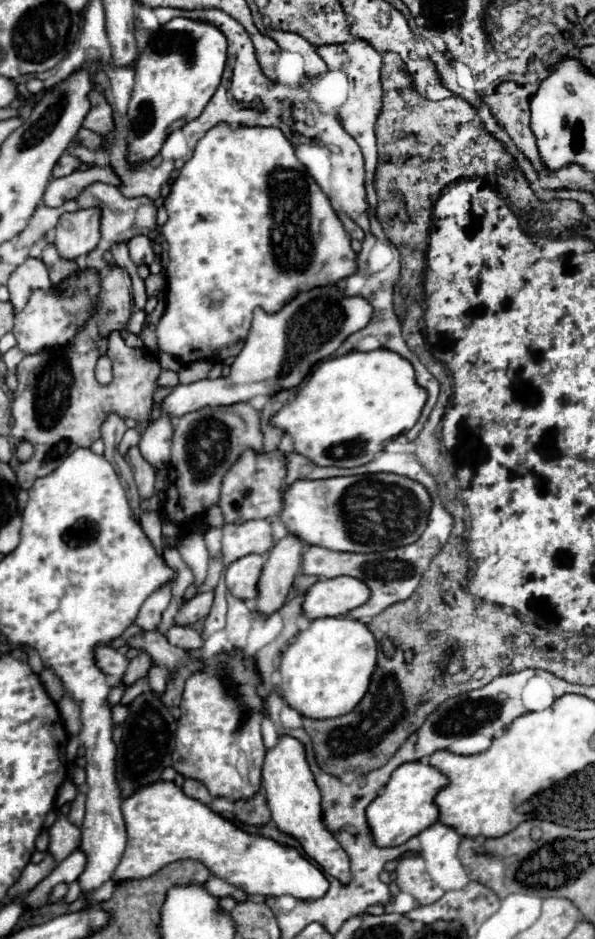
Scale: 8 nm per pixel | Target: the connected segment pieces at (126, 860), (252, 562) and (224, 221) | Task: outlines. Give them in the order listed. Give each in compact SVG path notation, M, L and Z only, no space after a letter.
M155 782L147 790L139 790L121 804L125 828L127 828L127 848L113 872L113 880L133 880L147 878L161 870L167 862L195 858L203 862L211 874L227 880L229 884L241 886L247 894L255 896L293 896L299 900L321 898L329 882L323 872L303 858L295 848L279 846L263 836L251 836L223 820L209 806L183 794L173 782Z
M247 554L235 562L231 562L225 570L225 582L229 592L241 600L253 600L257 594L257 580L263 570L265 556Z
M211 128L197 142L193 158L179 170L165 208L169 220L161 234L169 248L169 290L167 308L155 332L159 350L183 364L207 360L213 352L245 340L255 308L275 314L299 292L337 284L355 272L349 234L279 128Z

